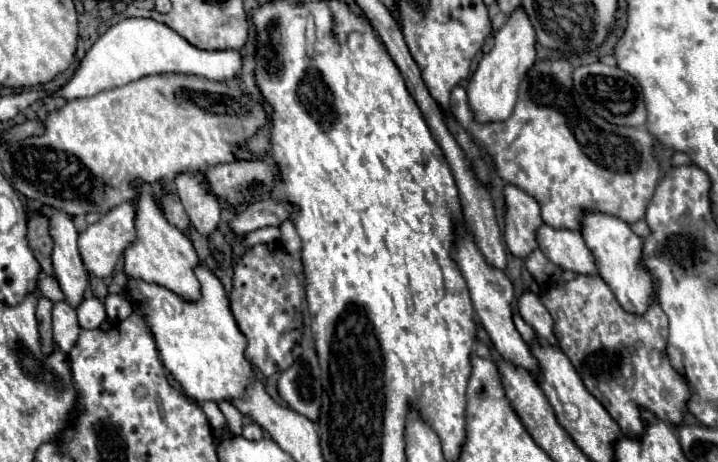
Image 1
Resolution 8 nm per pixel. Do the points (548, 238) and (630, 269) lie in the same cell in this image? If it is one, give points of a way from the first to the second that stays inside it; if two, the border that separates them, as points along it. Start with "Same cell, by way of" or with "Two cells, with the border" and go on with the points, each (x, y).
Two cells, with the border (581, 232), (585, 244), (588, 245), (588, 249), (594, 253), (596, 265), (598, 265), (600, 270), (600, 276)

